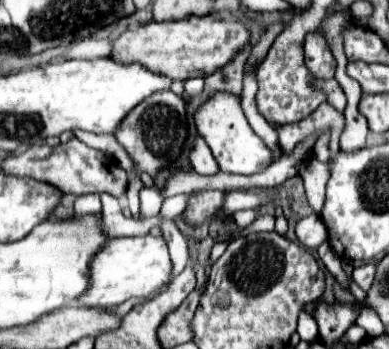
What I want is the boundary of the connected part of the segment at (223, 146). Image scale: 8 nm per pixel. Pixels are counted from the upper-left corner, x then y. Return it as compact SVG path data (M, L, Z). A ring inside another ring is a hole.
M216 91L210 99L206 99L194 113L196 129L202 139L208 143L220 171L236 173L236 175L254 175L266 169L272 163L272 153L264 145L264 141L252 131L248 125L244 111L240 107L240 97L226 91Z

